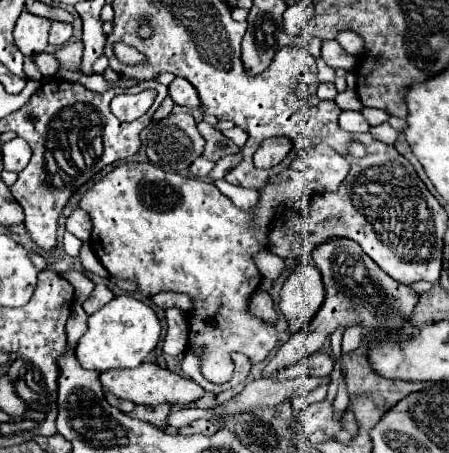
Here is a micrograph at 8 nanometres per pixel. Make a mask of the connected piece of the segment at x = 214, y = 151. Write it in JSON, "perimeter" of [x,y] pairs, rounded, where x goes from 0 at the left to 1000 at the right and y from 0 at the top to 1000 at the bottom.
{"perimeter":[[[448,267],[439,276],[443,294],[452,298],[452,307],[461,311],[457,320],[457,333],[452,333],[452,347],[470,351],[470,355],[483,355],[492,351],[497,342],[510,342],[510,338],[532,338],[532,325],[523,316],[514,316],[492,289],[483,289],[479,280],[470,280],[465,272]]]}

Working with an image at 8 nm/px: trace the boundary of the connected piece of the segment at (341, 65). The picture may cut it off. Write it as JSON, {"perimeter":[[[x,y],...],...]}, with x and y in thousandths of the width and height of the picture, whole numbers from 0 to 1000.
{"perimeter":[[[719,91],[719,135],[742,152],[791,157],[795,126],[768,117],[768,108],[751,91]]]}

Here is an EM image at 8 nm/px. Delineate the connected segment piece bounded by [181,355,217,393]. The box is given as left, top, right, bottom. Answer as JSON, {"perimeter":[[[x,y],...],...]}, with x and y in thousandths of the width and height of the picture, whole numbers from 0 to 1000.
{"perimeter":[[[416,784],[416,788],[408,792],[408,801],[403,801],[403,819],[408,819],[408,828],[416,828],[425,841],[434,841],[439,850],[448,850],[457,863],[483,868],[483,850],[465,845],[465,841],[448,828],[448,819],[443,819],[443,792],[439,792],[434,784]]]}

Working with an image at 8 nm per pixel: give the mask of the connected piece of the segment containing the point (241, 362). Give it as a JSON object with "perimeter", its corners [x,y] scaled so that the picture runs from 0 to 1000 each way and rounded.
{"perimeter":[[[514,779],[514,792],[519,792],[519,801],[523,801],[523,828],[519,828],[510,854],[528,854],[532,845],[541,845],[541,841],[550,837],[550,828],[555,828],[555,819],[559,819],[559,801],[555,801],[555,792],[550,792],[546,784],[537,784],[537,779]]]}

